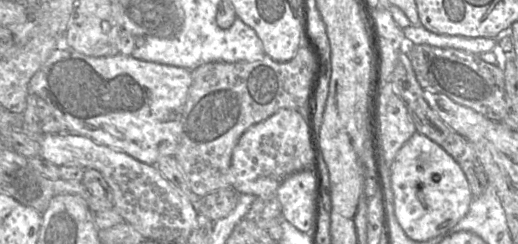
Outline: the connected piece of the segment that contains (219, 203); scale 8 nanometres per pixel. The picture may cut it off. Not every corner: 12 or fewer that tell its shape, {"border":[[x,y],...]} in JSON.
{"border":[[219,189],[195,201],[199,214],[212,222],[236,208],[240,193]]}

